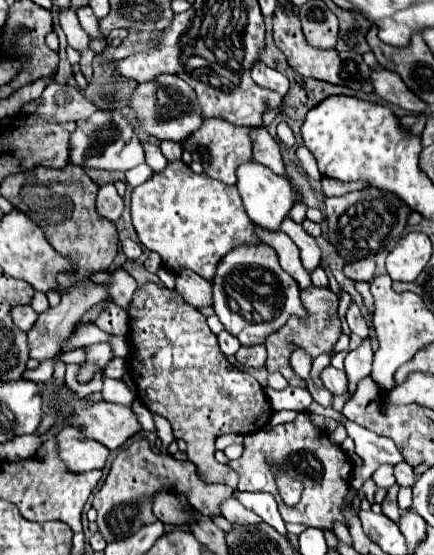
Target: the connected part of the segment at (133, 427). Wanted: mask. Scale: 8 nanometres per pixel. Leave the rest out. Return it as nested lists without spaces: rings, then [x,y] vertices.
[[[67,386],[59,392],[59,408],[61,404],[71,404],[75,408],[75,414],[65,418],[67,422],[81,426],[87,438],[93,438],[107,446],[109,450],[117,450],[121,444],[125,444],[131,436],[141,432],[141,424],[131,410],[131,406],[121,404],[87,404],[87,400],[75,400],[73,394],[67,390]]]

